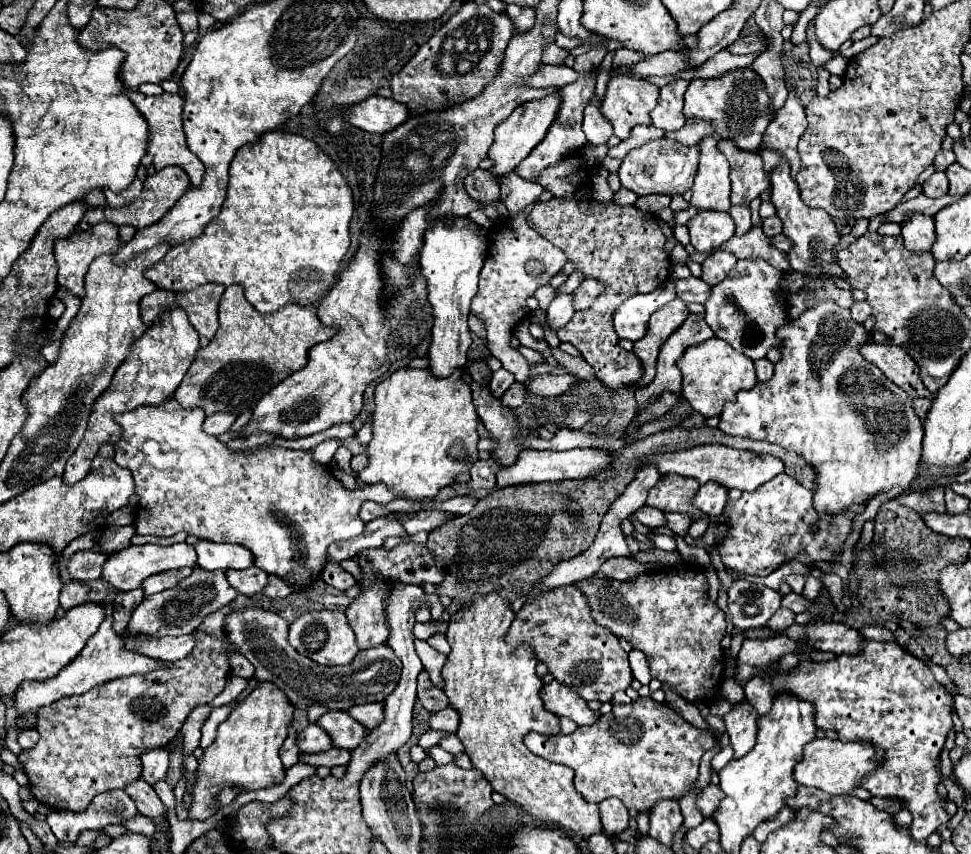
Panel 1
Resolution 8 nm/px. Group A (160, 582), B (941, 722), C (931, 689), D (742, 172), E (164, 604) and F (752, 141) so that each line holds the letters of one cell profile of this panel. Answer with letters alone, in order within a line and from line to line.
A
B C
D
E
F

